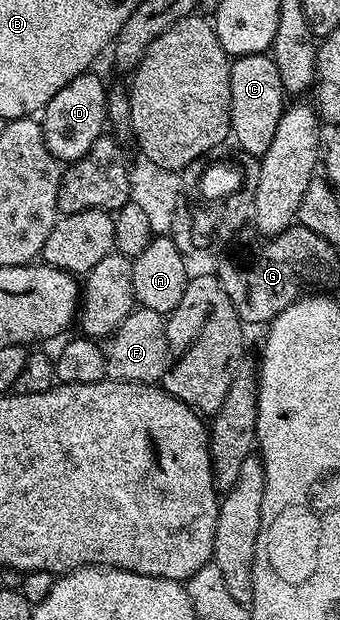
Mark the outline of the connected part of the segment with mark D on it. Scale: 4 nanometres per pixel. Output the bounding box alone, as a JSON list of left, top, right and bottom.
[39,70,107,162]

